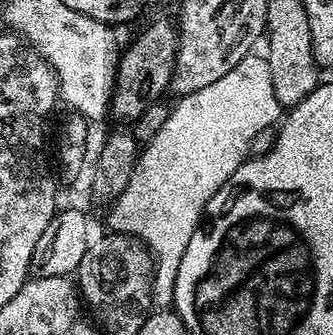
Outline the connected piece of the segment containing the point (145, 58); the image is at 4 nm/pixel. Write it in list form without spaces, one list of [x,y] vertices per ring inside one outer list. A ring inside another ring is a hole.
[[[165,19],[149,23],[133,39],[133,44],[120,52],[116,78],[113,80],[111,115],[112,118],[134,121],[152,104],[170,90],[173,70],[177,60],[177,24]]]

